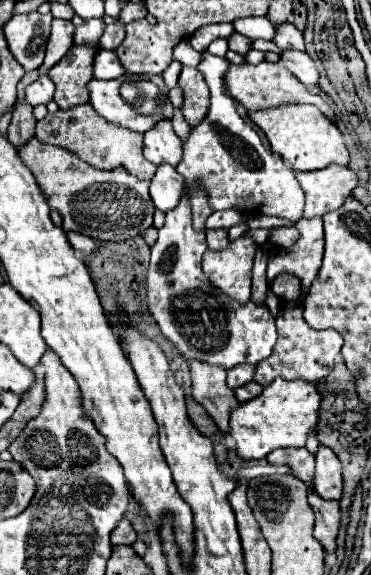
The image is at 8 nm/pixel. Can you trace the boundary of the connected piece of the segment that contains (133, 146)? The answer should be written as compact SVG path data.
M81 104L71 110L57 110L55 114L47 114L43 120L37 122L35 136L47 144L69 148L71 154L79 156L83 162L87 162L99 170L125 168L131 176L137 176L143 180L149 180L155 174L155 164L145 160L145 156L141 152L143 134L109 124L93 110L91 104Z

